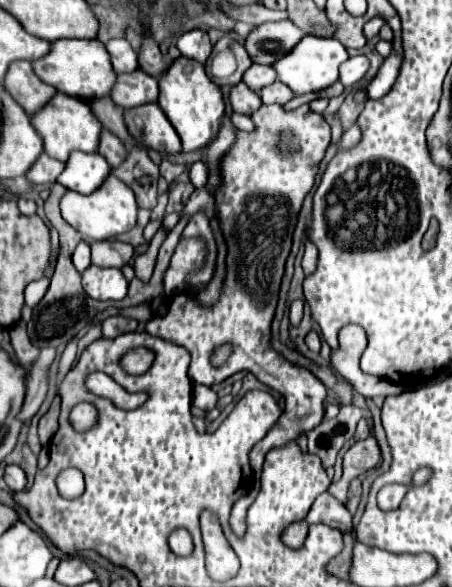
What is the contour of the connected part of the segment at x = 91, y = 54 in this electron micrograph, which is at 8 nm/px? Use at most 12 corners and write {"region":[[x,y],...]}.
{"region":[[98,39],[52,41],[34,73],[60,93],[110,95],[116,73]]}

